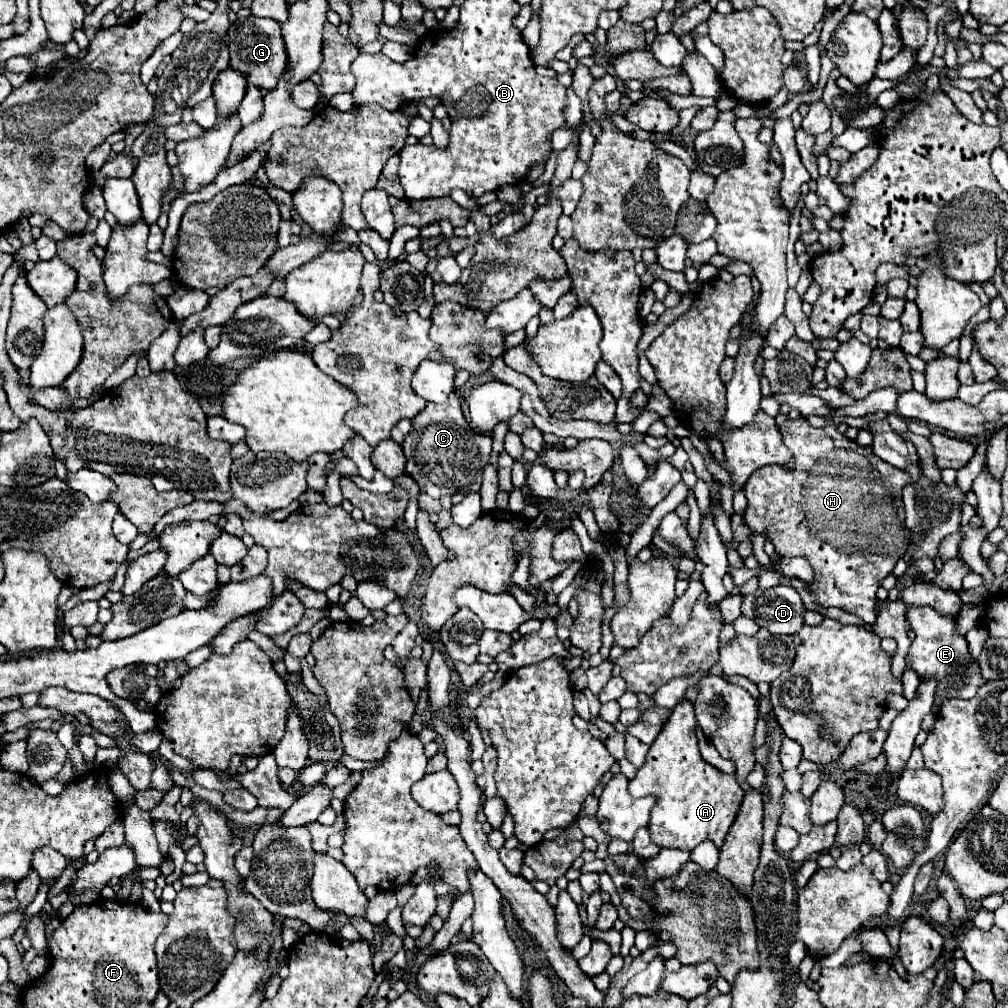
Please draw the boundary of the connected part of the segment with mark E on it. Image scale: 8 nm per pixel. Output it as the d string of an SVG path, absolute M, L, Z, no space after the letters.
M908 606L906 620L910 622L916 638L910 644L906 664L914 668L922 680L938 680L934 706L942 708L950 698L974 698L978 688L986 682L980 664L972 658L966 636L956 632L956 616L944 616L932 606Z

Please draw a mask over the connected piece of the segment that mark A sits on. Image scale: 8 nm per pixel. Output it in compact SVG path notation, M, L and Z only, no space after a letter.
M684 700L672 708L670 720L664 724L662 732L652 742L648 758L644 766L638 768L636 776L628 782L628 790L632 796L648 796L648 794L658 796L658 804L654 806L650 816L650 826L648 826L650 834L654 842L658 842L662 848L678 848L678 850L694 850L702 840L712 840L720 848L744 798L744 790L740 788L734 776L720 772L712 764L704 762L704 758L700 756L698 740L696 740L694 704L690 700Z

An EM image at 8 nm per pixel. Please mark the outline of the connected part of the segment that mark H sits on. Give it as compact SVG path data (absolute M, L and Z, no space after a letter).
M800 416L792 422L784 422L778 430L784 436L784 444L792 452L792 470L774 464L762 466L750 476L742 488L748 498L744 520L752 532L766 532L780 556L802 556L810 562L814 570L814 582L808 584L806 590L820 608L838 606L850 614L856 614L864 622L874 624L874 606L878 604L876 590L880 588L880 582L892 572L896 562L906 556L910 546L902 490L904 486L918 482L922 470L918 462L906 466L904 470L882 462L870 446L866 448L846 438L836 424L814 428L804 416Z

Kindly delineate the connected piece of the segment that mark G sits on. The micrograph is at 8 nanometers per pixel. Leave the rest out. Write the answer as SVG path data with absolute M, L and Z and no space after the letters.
M248 16L244 20L236 20L230 30L230 68L242 72L246 76L248 84L258 86L260 90L268 92L278 86L278 80L288 72L288 54L282 38L280 24L268 18L256 18Z

